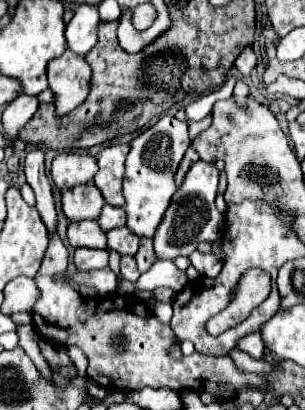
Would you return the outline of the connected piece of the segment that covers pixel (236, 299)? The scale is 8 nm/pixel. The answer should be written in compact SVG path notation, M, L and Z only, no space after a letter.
M245 271L241 275L237 287L233 289L233 299L229 301L229 307L225 311L217 313L207 321L207 331L211 335L221 335L223 331L239 325L257 305L261 305L271 291L271 277L261 271Z

